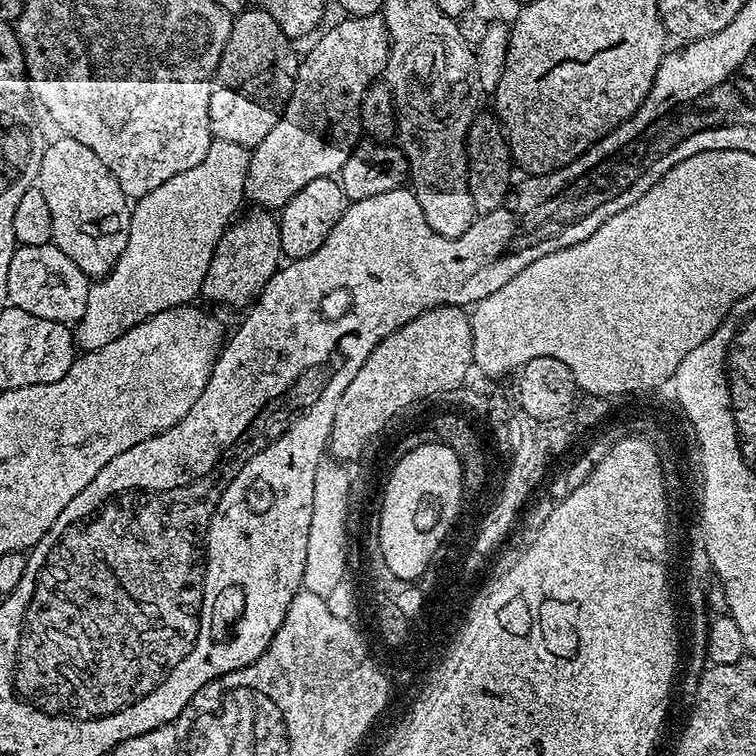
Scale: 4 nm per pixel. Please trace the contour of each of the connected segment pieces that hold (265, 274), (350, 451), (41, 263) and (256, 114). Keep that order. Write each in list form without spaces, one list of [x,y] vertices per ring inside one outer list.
[[[251,210],[233,219],[214,248],[199,295],[228,308],[249,307],[282,264],[280,221],[271,211]]]
[[[436,307],[384,338],[366,358],[362,369],[358,370],[338,400],[330,438],[334,441],[335,455],[344,463],[351,463],[358,458],[368,438],[400,406],[422,396],[426,390],[444,390],[444,378],[446,382],[460,382],[468,360],[466,336],[468,328],[460,312]]]
[[[43,244],[42,246],[19,245],[10,258],[10,274],[8,275],[8,303],[18,310],[26,310],[26,314],[34,314],[38,318],[50,318],[50,322],[58,322],[69,326],[75,325],[86,312],[87,292],[90,287],[90,278],[62,250],[58,250],[55,244]]]
[[[249,8],[233,19],[230,38],[224,47],[210,94],[210,126],[215,139],[237,143],[251,150],[258,142],[262,142],[262,138],[266,138],[266,134],[270,134],[270,130],[274,130],[274,122],[278,122],[286,102],[292,96],[296,72],[300,68],[301,57],[296,56],[292,48],[295,48],[293,41],[288,39],[278,22],[274,22],[272,15],[263,8]]]

